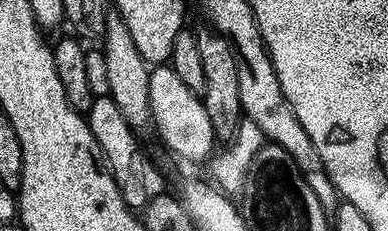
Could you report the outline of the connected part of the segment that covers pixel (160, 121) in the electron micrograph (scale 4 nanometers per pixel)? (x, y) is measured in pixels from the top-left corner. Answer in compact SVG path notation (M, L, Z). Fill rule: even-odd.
M157 65L149 72L151 85L151 113L152 126L157 127L161 139L181 159L190 159L197 163L200 159L208 160L214 154L213 143L215 136L211 117L207 117L207 109L200 95L191 93L187 85L175 73L175 69L168 65Z

